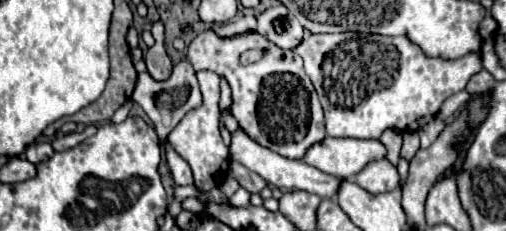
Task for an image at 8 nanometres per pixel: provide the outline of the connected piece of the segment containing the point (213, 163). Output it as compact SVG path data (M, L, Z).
M201 70L201 72L197 72L197 80L201 86L203 102L199 108L191 110L183 116L183 120L169 132L167 142L173 146L173 150L181 158L185 158L189 162L189 166L193 170L195 186L199 190L207 192L207 190L215 188L217 182L221 182L221 178L229 170L229 152L219 134L219 106L217 106L219 104L219 76L215 72Z

